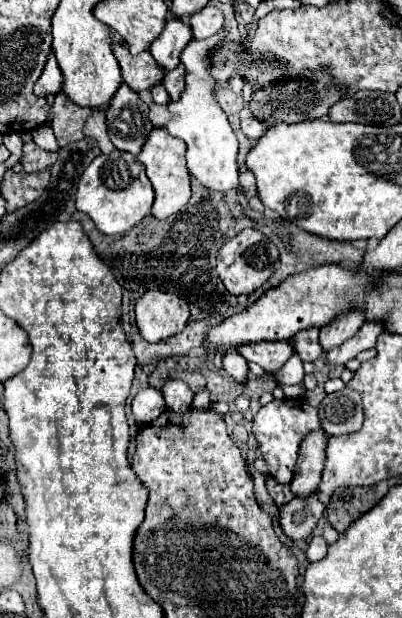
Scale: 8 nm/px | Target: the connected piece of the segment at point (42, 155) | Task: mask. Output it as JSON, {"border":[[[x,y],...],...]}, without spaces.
{"border":[[[33,141],[26,143],[22,148],[20,163],[24,171],[34,173],[50,167],[56,161],[56,153],[40,149]]]}

